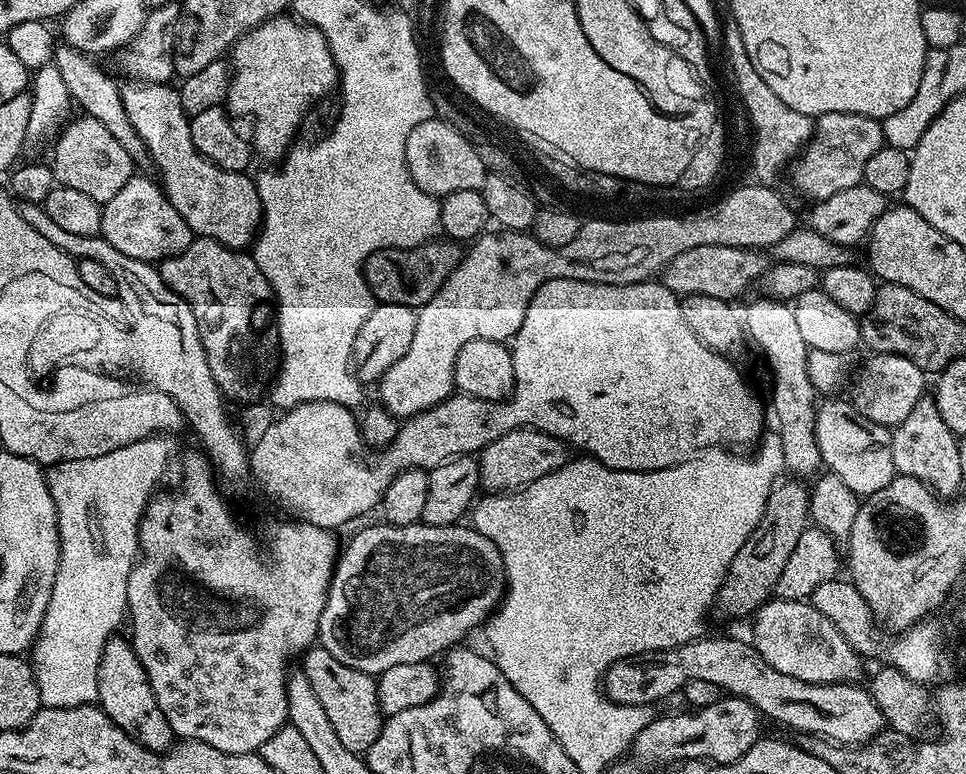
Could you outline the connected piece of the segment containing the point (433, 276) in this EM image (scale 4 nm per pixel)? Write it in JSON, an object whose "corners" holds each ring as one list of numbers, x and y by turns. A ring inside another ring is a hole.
{"corners":[[433,238,424,244,415,245,413,248,380,248,369,256,365,262,364,277,368,283,373,297,382,304,405,304,419,310,446,282,448,275,460,265,462,259,462,248,457,241,447,238]]}

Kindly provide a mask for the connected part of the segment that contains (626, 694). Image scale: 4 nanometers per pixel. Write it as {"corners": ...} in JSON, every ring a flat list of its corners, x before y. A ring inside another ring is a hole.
{"corners":[[705,635,698,640,691,640,689,644,683,644,677,648,663,648,660,652,643,652,640,656,631,656,628,660,614,662,614,666,608,668,604,675,602,687,604,695,616,704,626,706,656,706,659,700,667,696,679,693,687,684,693,684,695,680,710,682,720,688,721,693,730,696,740,696,748,700,760,713,761,717,777,720,788,728,793,728,796,734,809,736,823,736,831,740,833,744,845,746,859,746,873,740,885,727,884,715,873,702,872,695,867,687,855,684,811,684,802,682,798,678,790,678,790,674,782,674,782,670,774,670,770,662,766,662,756,652,751,643,743,644,740,640,731,640,728,636]]}

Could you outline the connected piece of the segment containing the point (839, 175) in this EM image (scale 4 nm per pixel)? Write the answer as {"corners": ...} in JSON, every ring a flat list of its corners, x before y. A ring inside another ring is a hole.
{"corners":[[832,111,817,117,812,137,793,161,790,173,795,186,813,201,825,200,841,190,857,187,864,179,866,161,884,147,884,127,866,115]]}

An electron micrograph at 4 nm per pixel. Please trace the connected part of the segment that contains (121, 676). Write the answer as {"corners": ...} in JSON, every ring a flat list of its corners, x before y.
{"corners":[[120,634,112,636,102,650,98,666,98,706,142,747,149,748,152,752,167,752,174,743,172,727,158,706,158,698,154,698,154,690,138,654,132,649,131,643,122,637]]}

